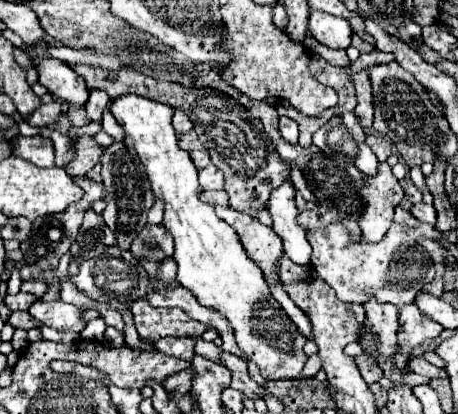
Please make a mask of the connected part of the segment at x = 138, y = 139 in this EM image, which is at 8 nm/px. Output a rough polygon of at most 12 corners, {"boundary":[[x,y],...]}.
{"boundary":[[122,95],[178,283],[228,319],[264,379],[300,379],[306,337],[236,231],[200,201],[174,109]]}

